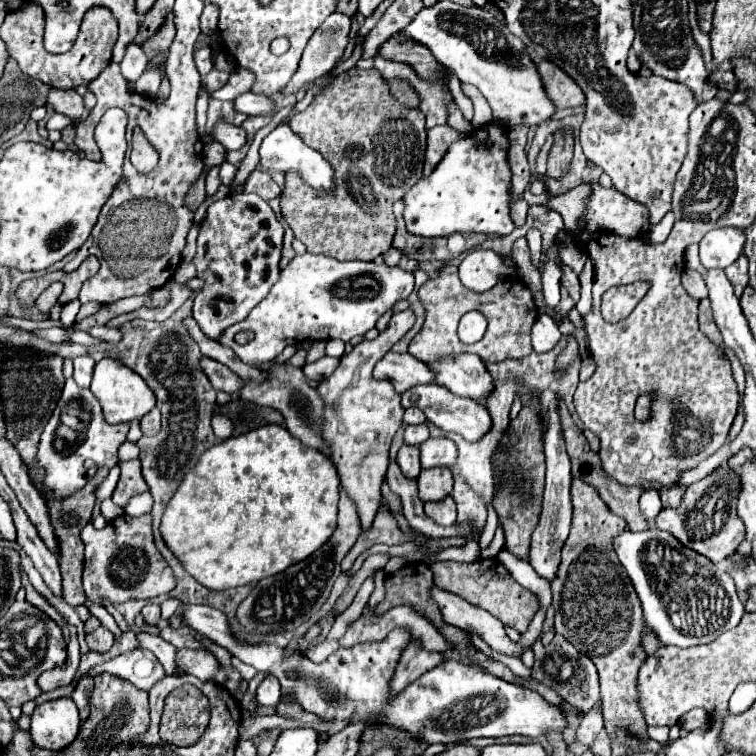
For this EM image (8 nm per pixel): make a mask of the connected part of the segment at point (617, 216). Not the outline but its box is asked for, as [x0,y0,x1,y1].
[583,185,649,235]

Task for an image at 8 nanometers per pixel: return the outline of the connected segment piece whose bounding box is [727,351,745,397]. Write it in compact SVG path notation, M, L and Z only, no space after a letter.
M727 351L729 353L729 357L731 357L731 367L733 371L734 379L737 383L737 389L741 397L743 397L745 390L745 371L743 367L741 367L741 363L739 363L739 359L733 355L733 351Z

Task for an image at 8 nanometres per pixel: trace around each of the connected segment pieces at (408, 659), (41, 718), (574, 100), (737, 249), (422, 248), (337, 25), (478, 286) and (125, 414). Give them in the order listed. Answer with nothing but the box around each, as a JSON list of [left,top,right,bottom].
[[391,643,441,695],[31,697,79,751],[537,59,585,109],[699,229,745,269],[393,203,499,261],[283,11,351,93],[459,249,515,291],[91,357,155,423]]

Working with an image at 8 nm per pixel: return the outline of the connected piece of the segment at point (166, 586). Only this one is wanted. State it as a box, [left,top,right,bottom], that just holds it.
[81,515,175,603]

